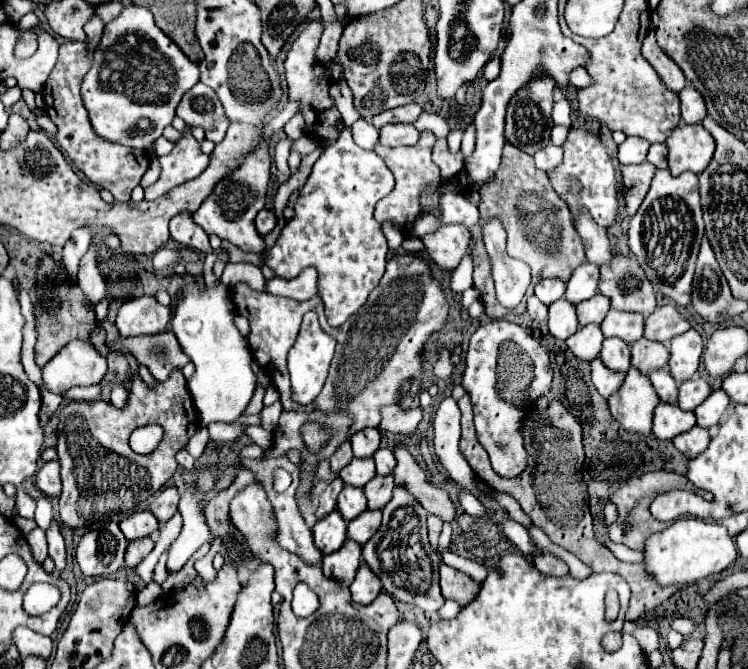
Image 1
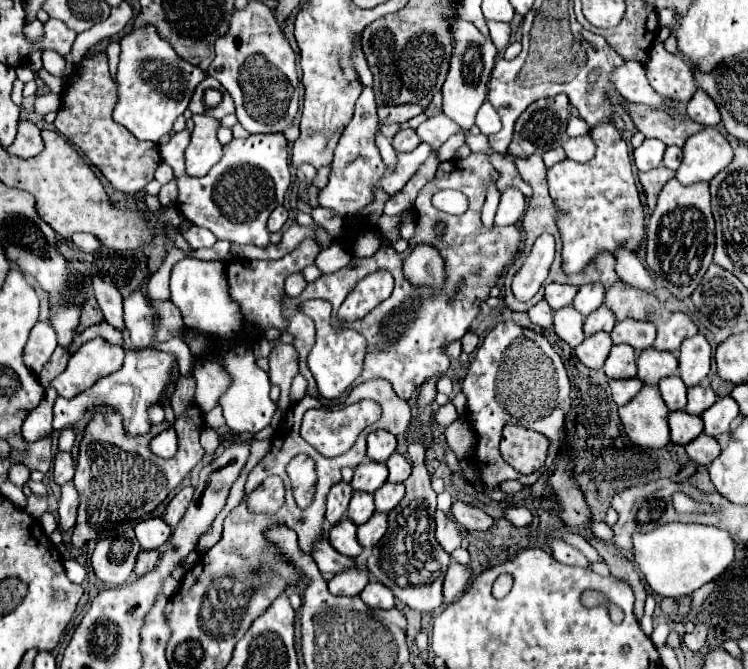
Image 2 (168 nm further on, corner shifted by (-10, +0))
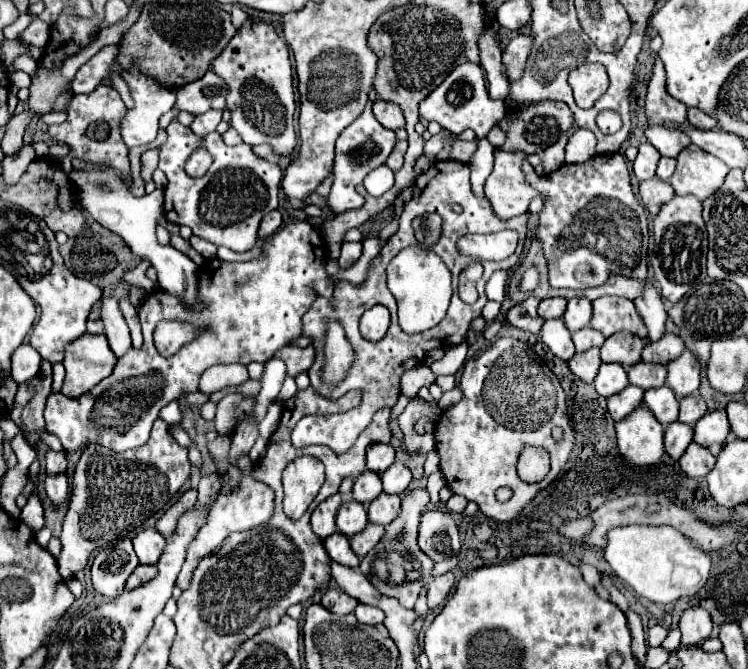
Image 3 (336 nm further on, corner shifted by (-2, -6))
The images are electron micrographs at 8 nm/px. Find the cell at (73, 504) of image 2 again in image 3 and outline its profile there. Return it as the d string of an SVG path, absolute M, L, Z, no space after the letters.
M66 474L46 476L44 486L46 486L46 494L54 506L62 506L68 502L68 478L66 478Z

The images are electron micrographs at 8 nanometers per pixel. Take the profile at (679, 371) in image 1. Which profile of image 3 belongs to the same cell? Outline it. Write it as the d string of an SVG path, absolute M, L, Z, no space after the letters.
M684 350L678 358L674 358L668 364L666 380L678 398L694 394L700 386L700 362L698 362L698 358L690 350Z

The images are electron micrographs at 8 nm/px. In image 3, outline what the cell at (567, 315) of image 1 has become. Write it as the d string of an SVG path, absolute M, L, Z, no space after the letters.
M562 318L546 320L540 336L542 336L542 342L552 350L554 356L558 356L562 360L570 360L574 356L576 350L574 350L574 344L572 344L572 334L564 326Z

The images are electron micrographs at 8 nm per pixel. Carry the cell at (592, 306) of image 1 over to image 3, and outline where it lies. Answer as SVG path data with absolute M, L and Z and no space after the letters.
M586 326L586 328L578 330L578 332L574 332L574 334L572 334L572 340L574 340L576 352L584 352L584 350L588 350L588 348L592 348L592 346L602 346L602 342L604 342L606 338L604 338L604 334L600 334L600 332L592 330L590 326Z

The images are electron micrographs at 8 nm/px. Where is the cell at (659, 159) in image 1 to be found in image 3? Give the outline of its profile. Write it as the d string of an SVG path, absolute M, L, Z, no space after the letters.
M660 158L656 176L658 176L660 180L670 180L670 176L674 174L674 168L676 168L676 160L674 160L674 158Z

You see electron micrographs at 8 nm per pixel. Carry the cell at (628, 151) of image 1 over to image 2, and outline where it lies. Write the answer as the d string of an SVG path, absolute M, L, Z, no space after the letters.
M644 140L644 144L640 148L634 150L634 164L640 172L652 170L656 166L662 164L662 156L664 156L666 144L660 140Z

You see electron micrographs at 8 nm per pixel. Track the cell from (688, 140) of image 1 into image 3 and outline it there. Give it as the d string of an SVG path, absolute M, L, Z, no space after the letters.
M690 144L678 154L676 172L670 178L670 184L676 194L694 194L698 200L706 200L718 190L728 174L728 166L720 158L700 150Z

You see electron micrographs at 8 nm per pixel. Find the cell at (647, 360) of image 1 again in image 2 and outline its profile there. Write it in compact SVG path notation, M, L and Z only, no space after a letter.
M646 348L636 360L636 366L638 366L638 378L644 384L658 384L662 378L672 376L676 372L678 360L670 352Z

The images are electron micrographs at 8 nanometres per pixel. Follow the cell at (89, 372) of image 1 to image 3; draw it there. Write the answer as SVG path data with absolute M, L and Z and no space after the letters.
M84 334L66 346L66 358L62 364L66 368L62 394L76 398L112 374L116 356L112 354L104 334Z

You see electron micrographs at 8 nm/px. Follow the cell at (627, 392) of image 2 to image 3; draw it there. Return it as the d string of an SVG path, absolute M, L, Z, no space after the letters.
M626 386L626 390L622 390L620 394L614 394L612 398L608 398L610 416L614 420L628 416L636 406L642 404L642 396L644 396L644 390L640 390L638 386Z

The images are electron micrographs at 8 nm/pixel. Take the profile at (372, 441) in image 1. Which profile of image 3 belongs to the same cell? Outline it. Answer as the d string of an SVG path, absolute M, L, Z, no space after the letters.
M372 444L366 450L366 468L382 474L386 468L394 464L394 448L390 444Z

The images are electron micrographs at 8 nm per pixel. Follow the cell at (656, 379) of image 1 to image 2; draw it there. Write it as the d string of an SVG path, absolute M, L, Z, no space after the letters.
M674 374L674 376L668 376L668 378L660 380L658 388L660 388L660 394L662 394L670 412L684 410L684 406L686 406L686 386L680 380L680 376Z

